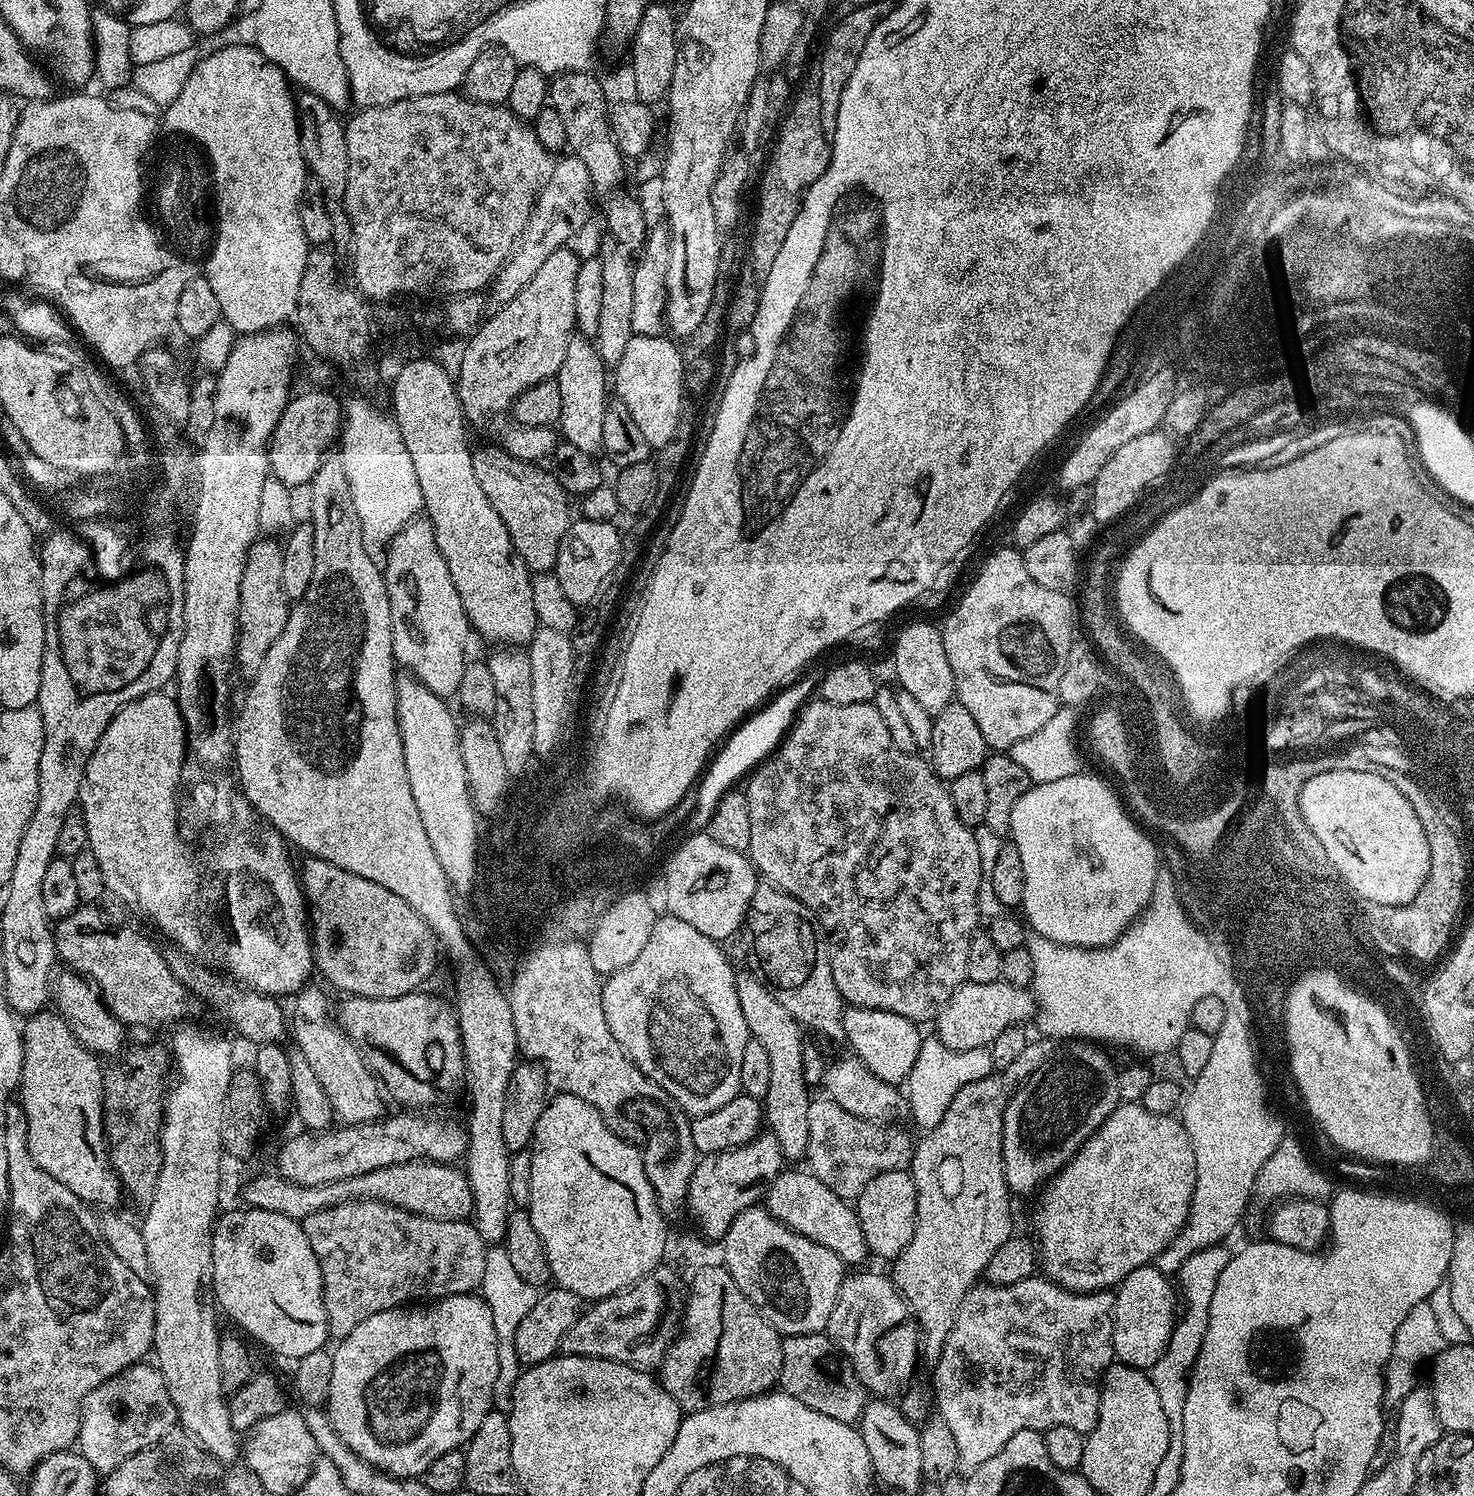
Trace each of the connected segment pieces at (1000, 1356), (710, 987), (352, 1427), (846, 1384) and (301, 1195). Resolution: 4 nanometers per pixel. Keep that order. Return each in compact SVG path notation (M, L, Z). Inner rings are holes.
M1033 1274L1030 1279L1014 1282L1010 1286L998 1286L987 1282L977 1283L966 1294L962 1306L958 1310L958 1318L954 1322L954 1330L950 1330L950 1338L946 1338L946 1346L942 1346L942 1354L935 1362L932 1376L931 1395L934 1397L935 1411L950 1426L954 1434L954 1442L958 1446L958 1469L967 1474L978 1470L982 1462L994 1458L1018 1430L1034 1430L1040 1432L1050 1426L1071 1426L1085 1434L1092 1431L1098 1422L1098 1406L1100 1405L1100 1382L1104 1379L1104 1371L1114 1363L1112 1354L1112 1315L1116 1309L1116 1298L1111 1291L1071 1292L1058 1286L1053 1280L1041 1278Z
M664 914L657 919L654 930L650 930L650 942L646 942L646 946L638 954L638 958L634 958L634 962L630 962L630 966L613 972L602 984L602 1010L606 1014L606 1022L610 1022L610 1032L614 1034L618 1046L622 1046L622 1050L635 1062L638 1070L642 1070L642 1074L646 1074L646 1078L658 1082L658 1086L662 1086L662 1090L666 1090L666 1094L670 1094L670 1098L674 1098L674 1102L678 1102L678 1106L683 1112L687 1112L692 1118L710 1114L714 1110L718 1110L718 1106L726 1106L726 1102L730 1102L730 1098L741 1095L742 1054L750 1037L746 1026L746 1017L742 1014L742 1005L738 1003L736 972L734 967L732 968L731 962L728 961L727 954L720 948L723 947L717 941L694 930L694 926L682 922L682 918Z
M479 1295L445 1296L423 1306L401 1306L382 1310L382 1314L373 1314L366 1318L366 1322L354 1326L354 1330L350 1330L350 1334L337 1344L340 1345L332 1352L334 1374L330 1374L330 1394L326 1405L328 1420L333 1424L341 1441L358 1458L386 1475L399 1477L401 1480L423 1477L424 1472L430 1470L431 1464L437 1458L442 1458L442 1454L463 1449L474 1430L482 1426L482 1418L486 1418L486 1414L493 1411L492 1395L498 1382L498 1338L494 1334L494 1317L490 1314L490 1306L486 1306L486 1302Z
M815 1332L805 1336L785 1336L783 1342L782 1370L778 1381L782 1391L798 1398L798 1402L803 1402L805 1406L810 1406L810 1410L826 1414L826 1418L838 1418L838 1422L855 1425L864 1413L864 1405L870 1396L854 1366L832 1337Z
M411 1160L338 1182L326 1182L322 1186L298 1186L279 1174L256 1176L245 1186L242 1200L256 1208L270 1210L274 1214L286 1214L286 1218L301 1222L323 1208L358 1200L380 1200L383 1204L393 1204L435 1220L468 1220L474 1212L467 1175L451 1163L434 1160Z

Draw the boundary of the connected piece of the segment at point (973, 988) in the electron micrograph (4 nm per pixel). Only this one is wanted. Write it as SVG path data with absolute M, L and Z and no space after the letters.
M1005 980L998 982L964 983L946 1002L934 1021L934 1035L950 1050L988 1048L1007 1028L1023 1025L1037 1015L1036 997L1031 991L1010 986Z

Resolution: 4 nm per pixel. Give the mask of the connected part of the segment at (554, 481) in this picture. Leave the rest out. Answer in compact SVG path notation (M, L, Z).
M499 446L477 447L472 461L478 486L482 486L486 498L490 498L490 506L498 510L498 518L502 518L516 553L526 562L529 573L552 572L558 558L558 546L574 519L573 513L568 513L570 496L560 485L559 475L551 476L539 463L514 458Z

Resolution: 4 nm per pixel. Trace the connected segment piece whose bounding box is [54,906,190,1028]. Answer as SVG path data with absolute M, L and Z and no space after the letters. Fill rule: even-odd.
M81 906L77 908L75 912L71 912L65 920L61 920L55 925L54 935L56 937L57 957L59 957L63 963L65 960L65 962L68 963L67 967L71 969L71 971L83 976L85 980L94 985L95 991L98 993L104 1007L107 1008L108 1011L114 1013L114 1015L119 1018L121 1024L125 1026L131 1026L131 1024L149 1024L150 1027L156 1028L159 1024L173 1023L172 1025L175 1025L177 1022L180 1022L175 1022L175 1020L183 1018L184 1011L188 1008L188 1000L190 1001L190 993L188 989L185 988L184 983L170 970L170 966L167 965L163 951L161 951L160 948L156 949L142 933L135 932L132 928L123 928L120 924L111 924L111 922L96 909L96 906Z

